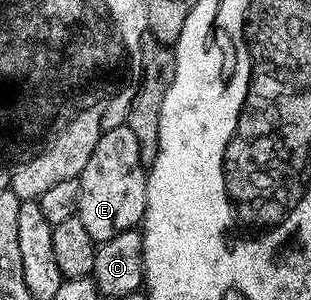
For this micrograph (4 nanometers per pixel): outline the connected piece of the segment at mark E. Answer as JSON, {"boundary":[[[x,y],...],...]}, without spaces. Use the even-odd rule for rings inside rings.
{"boundary":[[[127,124],[105,129],[98,144],[94,144],[94,153],[80,173],[76,209],[76,217],[82,220],[93,242],[105,242],[143,223],[148,203],[148,175],[146,162],[140,159],[140,154],[142,147],[138,144],[138,136],[130,132]]]}

